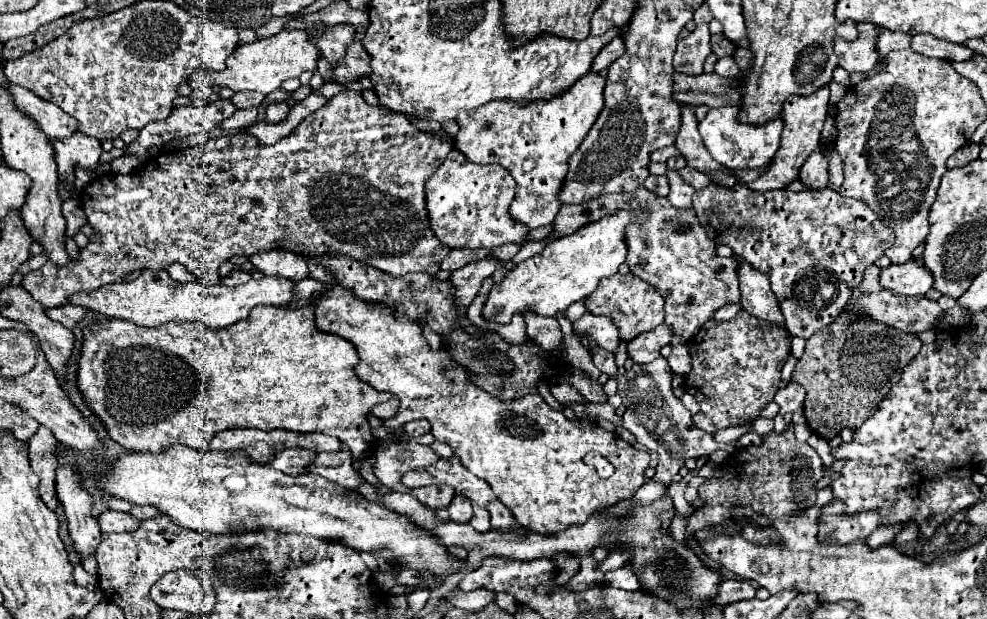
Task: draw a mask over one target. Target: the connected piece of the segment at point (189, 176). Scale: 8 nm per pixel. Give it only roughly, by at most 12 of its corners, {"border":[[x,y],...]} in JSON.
{"border":[[336,94],[274,146],[152,156],[80,194],[98,232],[46,308],[236,254],[440,272],[452,144]]}

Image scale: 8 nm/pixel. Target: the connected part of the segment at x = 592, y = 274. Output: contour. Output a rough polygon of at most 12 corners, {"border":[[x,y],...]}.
{"border":[[614,212],[520,262],[490,290],[484,318],[554,316],[626,260]]}

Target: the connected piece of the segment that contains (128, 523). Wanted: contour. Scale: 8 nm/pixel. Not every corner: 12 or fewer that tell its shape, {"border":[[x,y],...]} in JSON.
{"border":[[106,510],[98,518],[102,532],[134,532],[142,520],[130,512]]}

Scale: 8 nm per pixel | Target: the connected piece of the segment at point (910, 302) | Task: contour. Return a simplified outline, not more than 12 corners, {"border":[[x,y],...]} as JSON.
{"border":[[876,266],[854,288],[848,308],[908,334],[944,318],[936,300],[894,296]]}

